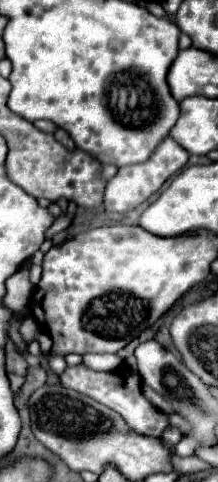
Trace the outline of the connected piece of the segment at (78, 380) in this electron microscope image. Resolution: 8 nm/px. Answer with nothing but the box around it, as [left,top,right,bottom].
[60,364,168,438]

